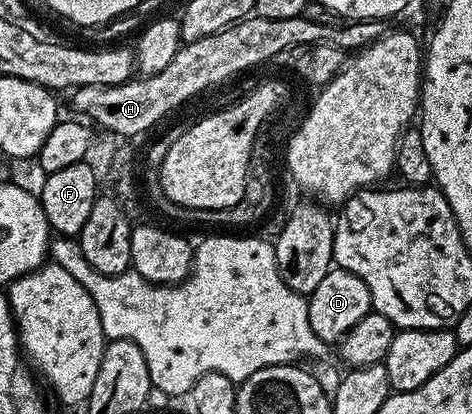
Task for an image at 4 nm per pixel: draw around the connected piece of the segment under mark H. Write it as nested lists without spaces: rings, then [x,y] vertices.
[[[249,16],[227,26],[225,30],[202,36],[202,40],[184,42],[174,60],[170,60],[162,72],[136,76],[117,86],[78,86],[71,91],[70,97],[73,108],[80,113],[77,115],[83,116],[89,123],[97,127],[105,126],[112,134],[132,138],[135,134],[146,133],[155,122],[162,121],[171,110],[178,109],[195,94],[200,94],[243,70],[252,70],[263,62],[271,63],[282,48],[311,48],[321,42],[328,42],[345,52],[355,52],[378,41],[387,32],[387,23],[382,20],[348,20],[342,27],[324,27],[302,17],[294,20],[266,20]]]

